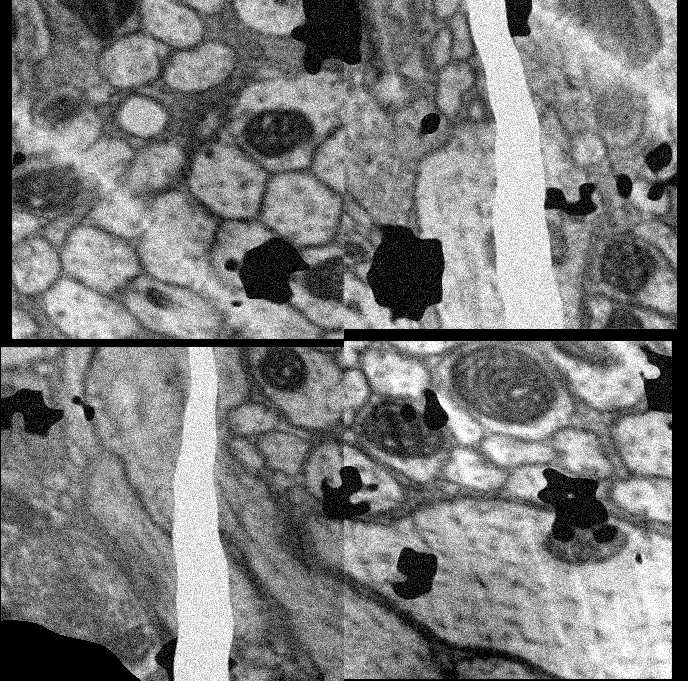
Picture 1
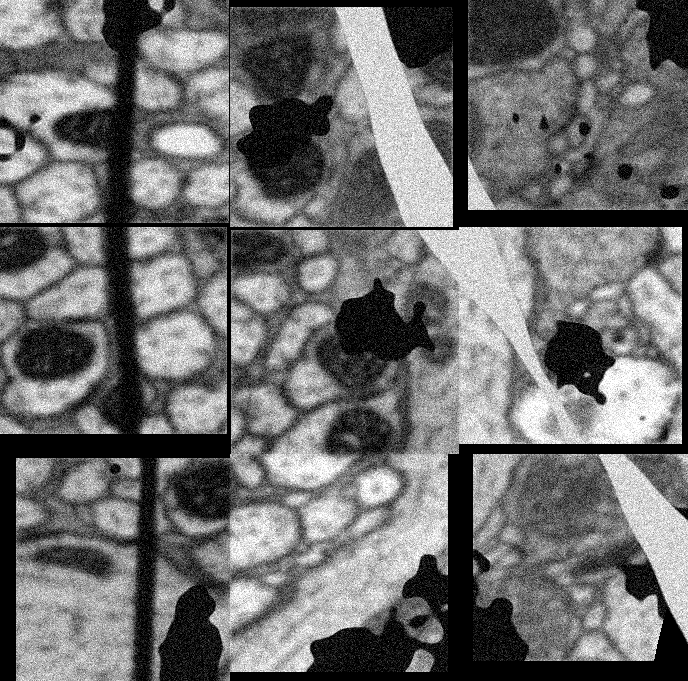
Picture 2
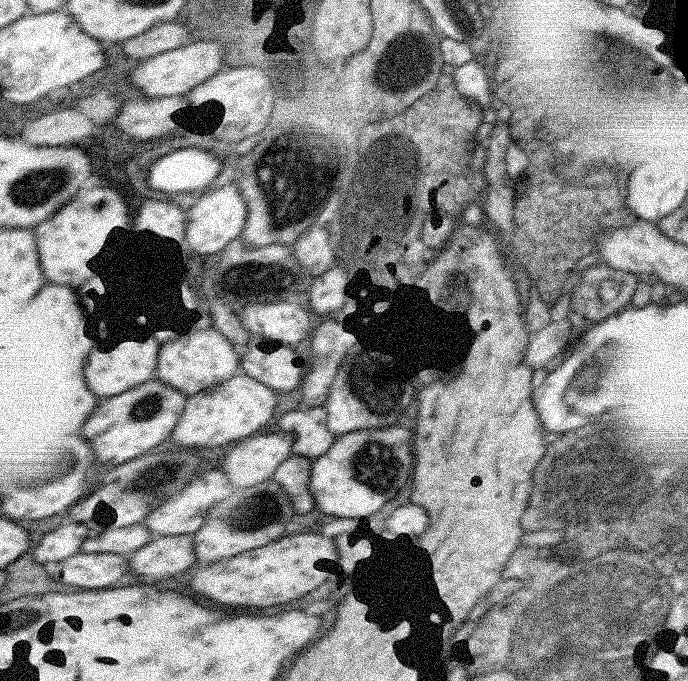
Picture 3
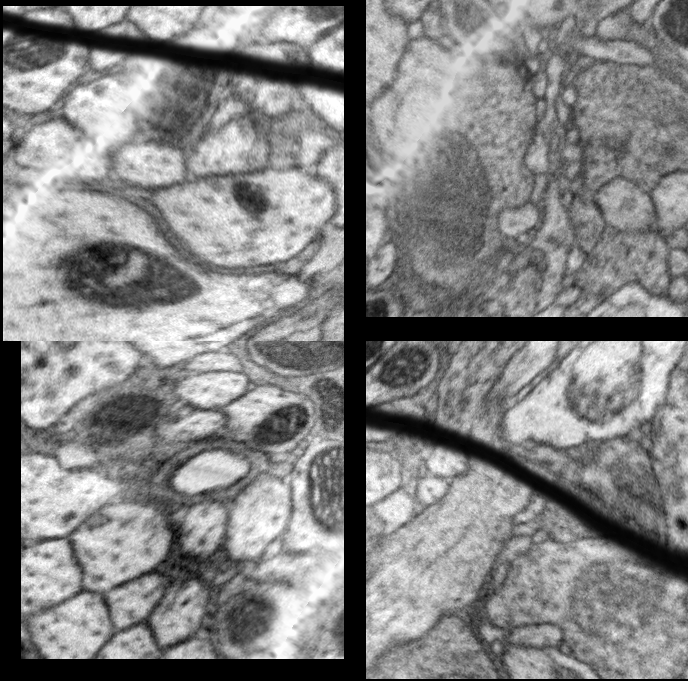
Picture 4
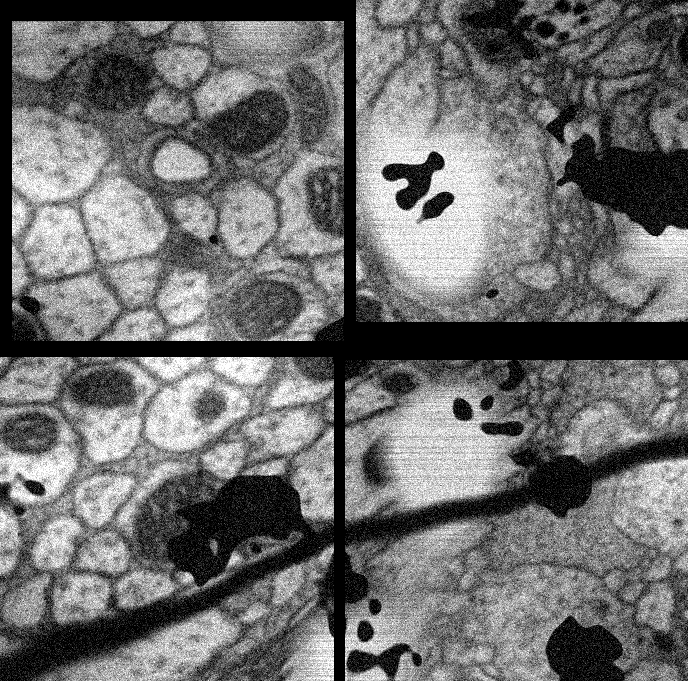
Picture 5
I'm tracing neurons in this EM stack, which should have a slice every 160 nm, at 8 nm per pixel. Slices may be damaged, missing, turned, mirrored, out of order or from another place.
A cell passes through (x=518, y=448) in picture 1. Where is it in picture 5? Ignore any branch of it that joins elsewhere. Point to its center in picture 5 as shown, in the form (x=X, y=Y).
(x=112, y=553)

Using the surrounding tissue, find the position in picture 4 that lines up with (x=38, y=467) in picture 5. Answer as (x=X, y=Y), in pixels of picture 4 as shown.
(x=30, y=76)

